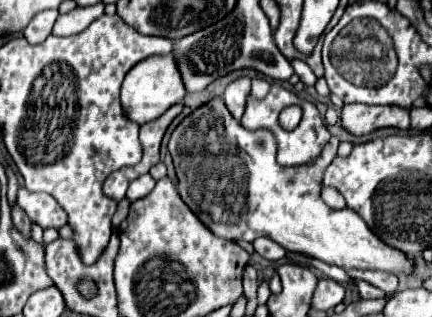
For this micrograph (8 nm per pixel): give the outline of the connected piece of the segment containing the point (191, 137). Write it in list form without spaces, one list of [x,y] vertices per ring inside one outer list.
[[[214,97],[206,105],[200,105],[194,109],[180,125],[174,129],[168,151],[174,159],[176,175],[178,175],[178,193],[182,201],[196,213],[196,217],[218,237],[230,239],[230,241],[248,241],[252,243],[256,237],[268,237],[282,245],[286,251],[302,253],[320,261],[326,261],[330,265],[342,267],[342,269],[380,269],[386,273],[404,273],[408,275],[412,271],[410,259],[382,243],[370,229],[366,229],[366,223],[358,213],[352,209],[330,209],[322,197],[320,197],[320,181],[324,169],[330,165],[330,161],[336,155],[340,139],[330,137],[322,153],[310,163],[310,165],[298,165],[298,167],[282,167],[276,163],[276,143],[270,131],[246,131],[226,109],[224,101],[220,97]]]

